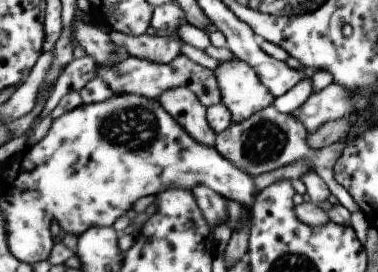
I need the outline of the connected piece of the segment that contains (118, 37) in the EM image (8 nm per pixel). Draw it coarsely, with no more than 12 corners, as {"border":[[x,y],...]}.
{"border":[[111,31],[108,37],[128,56],[167,64],[184,44],[174,32],[160,38]]}

